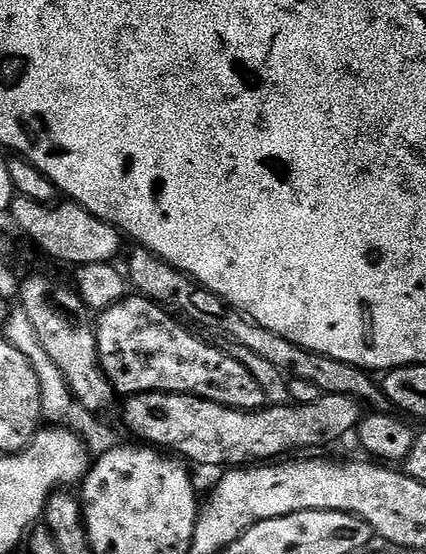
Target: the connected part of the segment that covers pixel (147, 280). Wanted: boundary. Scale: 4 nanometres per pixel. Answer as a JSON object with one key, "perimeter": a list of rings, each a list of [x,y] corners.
{"perimeter":[[[135,245],[133,249],[134,251],[126,258],[124,273],[129,285],[133,289],[135,286],[138,289],[135,291],[141,297],[150,298],[171,312],[183,310],[192,321],[199,322],[202,326],[210,326],[214,322],[215,328],[224,337],[231,338],[234,346],[243,346],[248,348],[248,352],[256,352],[256,356],[269,360],[275,368],[280,368],[280,372],[286,375],[287,379],[308,380],[308,384],[316,384],[316,388],[322,394],[352,396],[357,402],[362,403],[363,407],[374,412],[386,412],[391,409],[390,401],[387,400],[381,385],[370,379],[373,378],[371,371],[300,348],[292,344],[292,340],[284,340],[284,336],[276,336],[276,332],[268,332],[268,328],[260,328],[260,324],[256,324],[236,309],[222,308],[214,318],[216,299],[210,290],[199,286],[190,275],[181,274],[176,268],[172,268],[172,264],[168,264],[163,258],[157,258],[151,250],[146,250],[140,245]]]}

